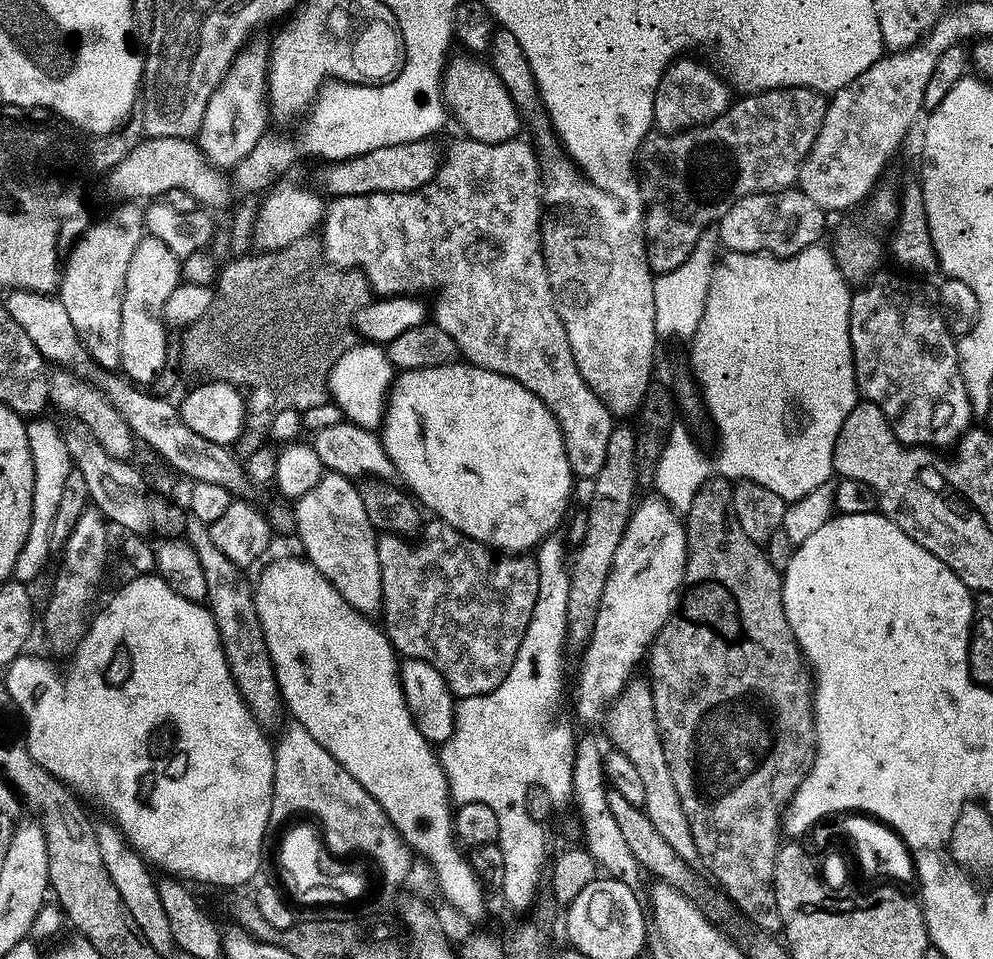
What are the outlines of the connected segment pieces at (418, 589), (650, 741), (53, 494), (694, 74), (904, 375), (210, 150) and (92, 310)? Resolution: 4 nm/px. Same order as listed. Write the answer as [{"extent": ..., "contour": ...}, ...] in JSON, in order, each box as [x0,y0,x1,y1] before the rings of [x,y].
[{"extent":[379,519,539,700],"contour":[[[438,519],[425,523],[415,543],[387,534],[381,535],[379,542],[384,587],[382,628],[397,653],[434,666],[446,678],[452,695],[460,700],[488,696],[498,690],[514,670],[530,618],[534,618],[534,606],[538,606],[539,563],[524,554],[499,556]]]},{"extent":[607,679,697,861],"contour":[[[633,679],[607,709],[607,720],[608,736],[612,739],[611,747],[625,755],[634,764],[643,779],[643,785],[646,786],[643,809],[647,812],[650,822],[654,822],[654,830],[658,830],[658,834],[662,834],[662,838],[666,838],[666,842],[674,846],[674,850],[683,860],[695,861],[697,855],[694,834],[690,830],[686,810],[682,810],[682,798],[678,798],[674,778],[670,778],[670,766],[666,766],[666,750],[662,746],[662,738],[658,730],[651,683],[647,679]]]},{"extent":[15,418,74,585],"contour":[[[36,418],[28,424],[28,441],[30,454],[34,462],[34,510],[30,522],[30,534],[26,538],[26,546],[22,546],[22,554],[18,554],[16,563],[15,583],[35,585],[34,582],[43,572],[48,559],[54,555],[52,546],[52,531],[54,518],[58,514],[58,505],[62,502],[62,490],[66,490],[66,478],[74,470],[72,455],[64,441],[61,429],[56,429],[45,418]]]},{"extent":[654,58,734,136],"contour":[[[696,58],[676,60],[664,72],[664,77],[654,98],[654,118],[656,119],[654,128],[657,133],[676,136],[680,132],[691,132],[703,128],[710,122],[717,120],[718,117],[726,115],[734,103],[734,92],[727,79],[719,71],[716,73],[714,69],[707,68],[702,61],[692,59]]]},{"extent":[850,276,974,449],"contour":[[[883,276],[852,297],[850,342],[856,387],[867,403],[882,410],[900,443],[910,448],[951,449],[974,424],[972,403],[960,373],[957,337],[944,321],[939,303],[928,297],[922,285],[900,276]]]},{"extent":[198,43,270,170],"contour":[[[249,43],[241,52],[222,86],[210,100],[206,118],[200,127],[198,147],[214,168],[234,170],[269,135],[270,97],[268,79],[270,73],[270,48],[267,44]]]},{"extent":[58,202,146,372],"contour":[[[136,202],[117,208],[120,209],[109,220],[94,227],[77,246],[72,261],[69,264],[67,261],[63,269],[58,289],[58,298],[70,313],[70,322],[74,322],[74,330],[78,330],[84,349],[91,354],[93,362],[106,372],[116,372],[120,368],[126,278],[138,246],[146,238],[145,209]]]}]

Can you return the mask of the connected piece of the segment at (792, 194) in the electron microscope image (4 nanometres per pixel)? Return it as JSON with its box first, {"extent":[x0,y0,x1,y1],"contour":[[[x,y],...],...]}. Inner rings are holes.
{"extent":[718,190,829,258],"contour":[[[789,190],[787,192],[777,192],[766,196],[747,196],[730,214],[726,214],[718,225],[721,245],[729,253],[741,252],[747,256],[779,256],[787,258],[797,256],[805,252],[807,248],[817,247],[824,236],[824,227],[828,224],[829,217],[818,206],[818,202],[813,202],[805,192],[799,190]]]}

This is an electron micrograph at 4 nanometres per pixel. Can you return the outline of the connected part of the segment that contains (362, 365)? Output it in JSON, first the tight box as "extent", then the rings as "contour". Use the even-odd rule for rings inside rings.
{"extent":[329,344,396,432],"contour":[[[358,344],[348,351],[331,372],[329,395],[344,412],[349,423],[373,432],[383,427],[384,414],[396,371],[389,362],[388,353],[379,345]]]}

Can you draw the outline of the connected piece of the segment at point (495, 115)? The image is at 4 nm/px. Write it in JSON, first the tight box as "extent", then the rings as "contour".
{"extent":[444,59,522,144],"contour":[[[483,59],[456,60],[444,70],[444,103],[453,121],[464,127],[463,135],[470,140],[483,144],[508,144],[517,139],[520,132],[522,113],[510,98],[506,86],[498,78],[498,74]]]}

